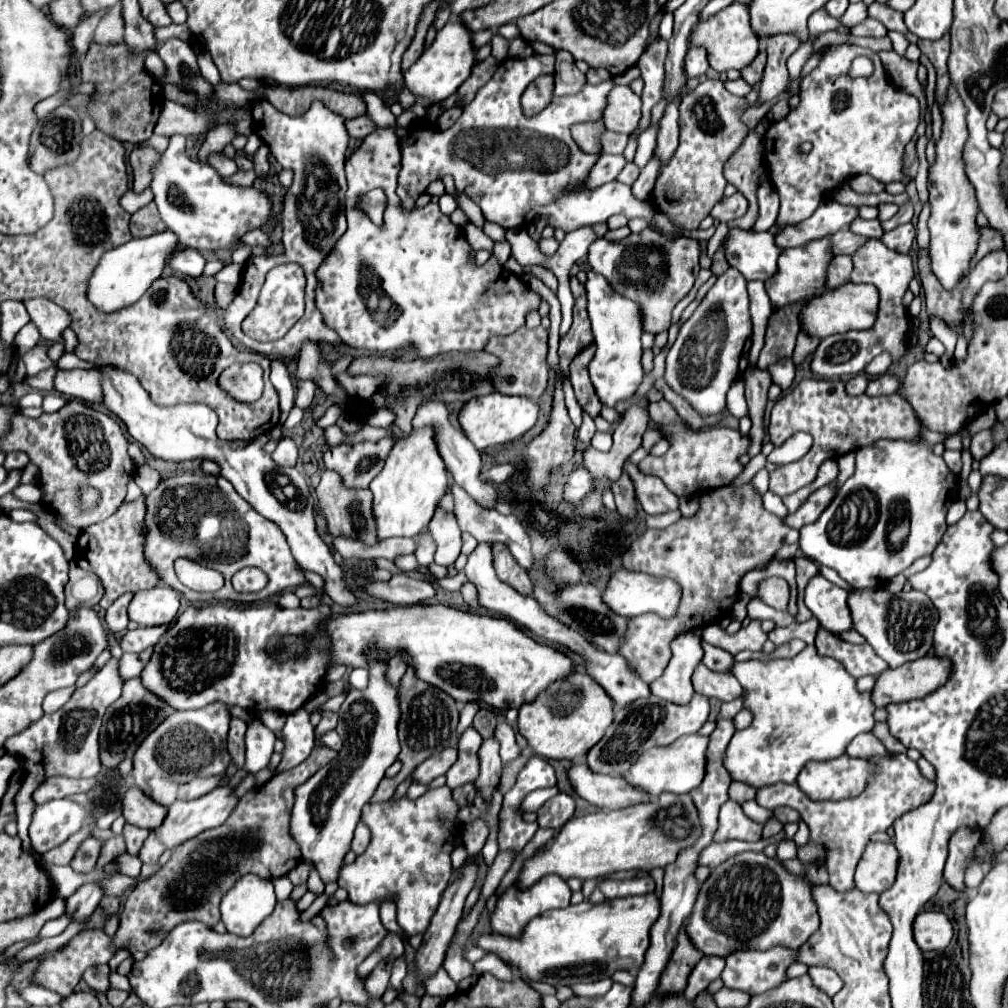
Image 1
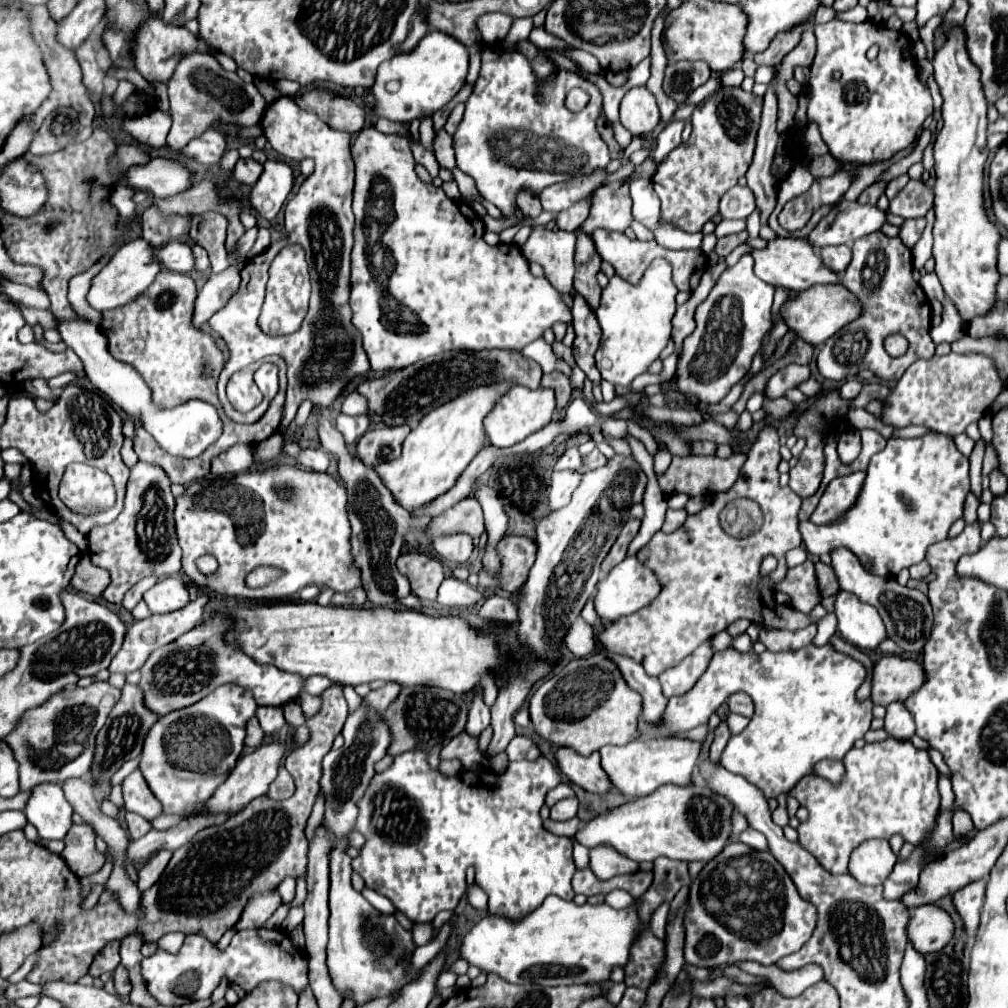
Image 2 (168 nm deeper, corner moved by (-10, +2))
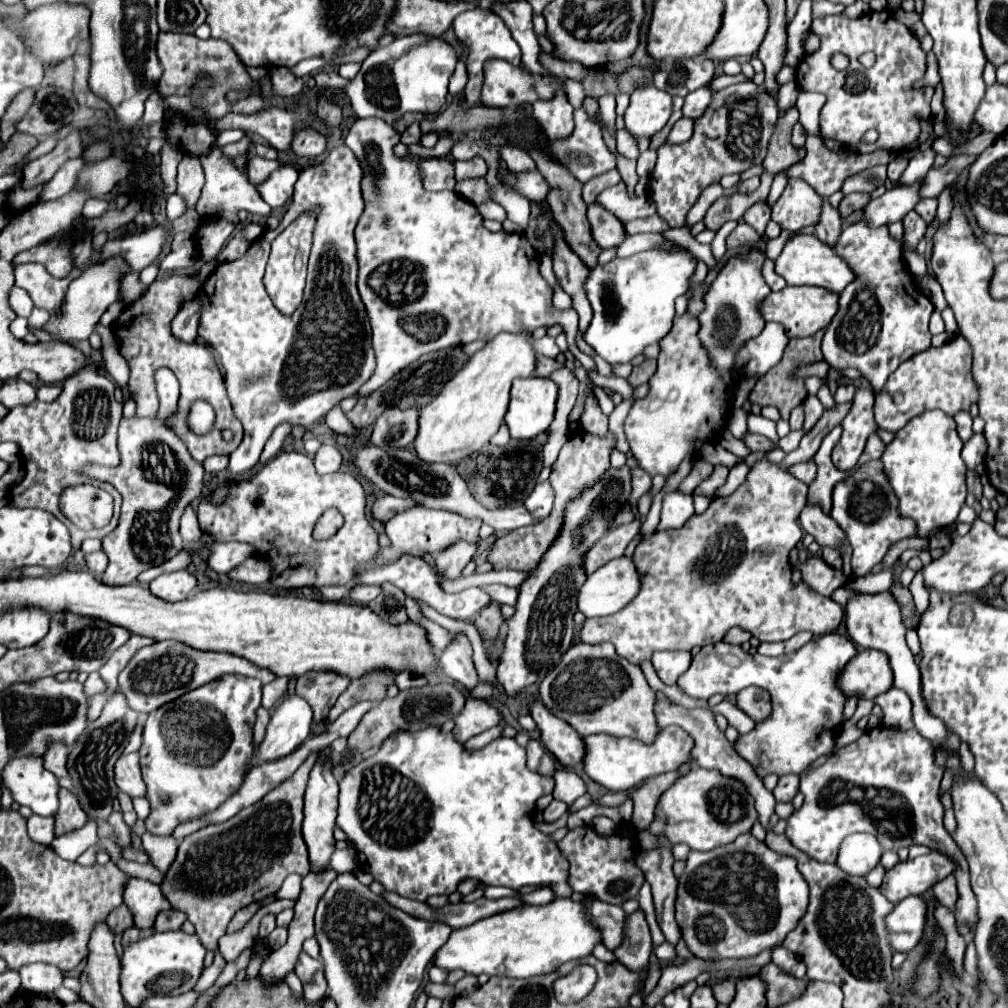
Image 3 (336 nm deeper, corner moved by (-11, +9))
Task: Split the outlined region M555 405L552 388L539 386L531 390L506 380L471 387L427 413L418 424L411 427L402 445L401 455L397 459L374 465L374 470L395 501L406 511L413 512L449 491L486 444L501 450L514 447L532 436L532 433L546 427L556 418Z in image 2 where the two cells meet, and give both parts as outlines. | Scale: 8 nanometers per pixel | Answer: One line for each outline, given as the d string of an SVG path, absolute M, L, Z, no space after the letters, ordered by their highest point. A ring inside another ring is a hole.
M502 380L462 391L411 427L397 459L374 465L375 472L399 505L413 512L455 485L473 458L489 443L484 420L514 385L511 381Z
M514 385L503 395L484 420L489 444L501 450L520 444L521 441L526 440L526 437L540 431L556 418L555 405L555 394L552 388L539 386L539 388L531 390L523 385Z

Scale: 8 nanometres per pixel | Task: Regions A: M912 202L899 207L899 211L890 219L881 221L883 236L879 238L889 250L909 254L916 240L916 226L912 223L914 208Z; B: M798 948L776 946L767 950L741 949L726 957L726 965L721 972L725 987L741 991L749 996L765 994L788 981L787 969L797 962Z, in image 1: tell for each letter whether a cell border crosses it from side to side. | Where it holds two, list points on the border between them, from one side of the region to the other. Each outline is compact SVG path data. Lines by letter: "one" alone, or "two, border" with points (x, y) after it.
A: two, border (911, 222), (905, 222), (884, 232)
B: one

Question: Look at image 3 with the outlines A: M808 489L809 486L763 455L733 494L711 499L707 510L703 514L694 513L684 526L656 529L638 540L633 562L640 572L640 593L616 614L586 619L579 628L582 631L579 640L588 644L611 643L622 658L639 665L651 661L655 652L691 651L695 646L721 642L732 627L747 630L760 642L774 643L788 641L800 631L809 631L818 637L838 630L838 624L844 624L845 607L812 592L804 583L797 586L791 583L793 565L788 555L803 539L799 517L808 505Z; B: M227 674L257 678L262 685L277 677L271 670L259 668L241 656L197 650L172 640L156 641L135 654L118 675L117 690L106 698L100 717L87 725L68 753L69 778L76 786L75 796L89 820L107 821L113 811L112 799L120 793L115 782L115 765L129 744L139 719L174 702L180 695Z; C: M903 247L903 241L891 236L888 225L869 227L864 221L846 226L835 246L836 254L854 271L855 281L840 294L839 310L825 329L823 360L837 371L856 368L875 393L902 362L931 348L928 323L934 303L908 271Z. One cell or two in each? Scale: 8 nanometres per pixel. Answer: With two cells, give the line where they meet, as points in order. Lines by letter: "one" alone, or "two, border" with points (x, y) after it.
A: one
B: two, border (117, 690), (124, 696), (127, 703), (142, 716)
C: one

